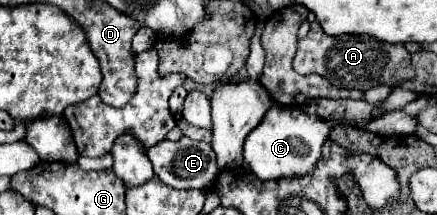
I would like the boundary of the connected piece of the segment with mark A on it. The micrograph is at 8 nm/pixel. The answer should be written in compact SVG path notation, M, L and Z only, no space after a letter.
M311 23L311 31L307 37L299 39L297 55L293 59L293 69L297 73L319 73L323 77L341 77L341 85L349 89L369 89L379 83L389 83L397 87L399 79L411 77L411 55L403 43L385 43L371 35L327 35L321 25Z

